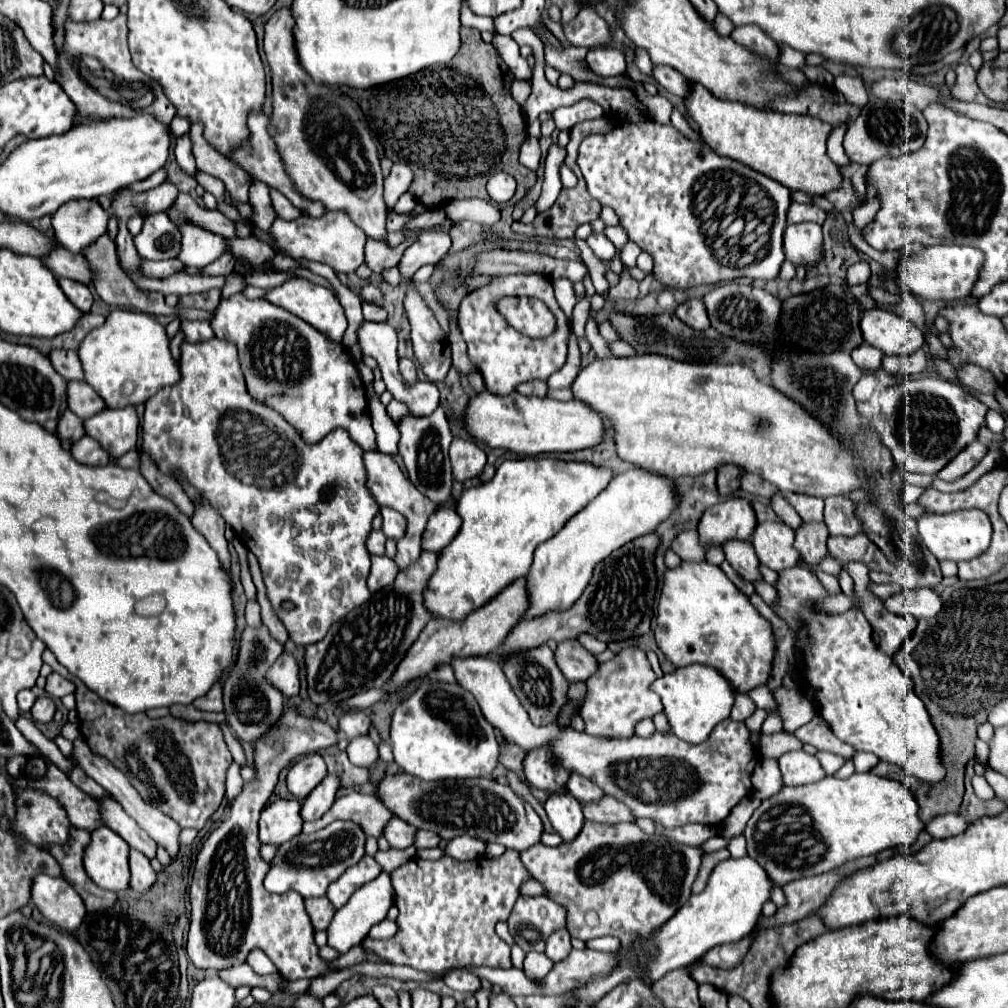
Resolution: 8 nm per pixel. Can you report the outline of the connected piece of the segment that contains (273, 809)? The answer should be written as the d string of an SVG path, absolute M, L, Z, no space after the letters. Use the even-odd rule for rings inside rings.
M275 800L261 810L259 840L263 844L283 844L301 834L301 804L297 800Z

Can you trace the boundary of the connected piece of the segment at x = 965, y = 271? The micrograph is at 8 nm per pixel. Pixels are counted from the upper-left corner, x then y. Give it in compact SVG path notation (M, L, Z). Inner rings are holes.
M931 246L931 248L907 248L899 262L899 284L905 292L921 296L925 300L959 300L969 298L975 282L981 274L985 256L973 246Z

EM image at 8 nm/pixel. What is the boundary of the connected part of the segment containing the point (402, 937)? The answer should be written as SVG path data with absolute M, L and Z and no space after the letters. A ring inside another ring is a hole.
M505 850L499 858L473 858L473 860L455 860L443 856L441 860L421 860L411 858L403 866L391 872L391 882L395 888L395 906L399 908L397 916L397 934L389 940L369 938L369 948L377 956L385 958L389 964L411 966L423 972L445 972L449 968L461 966L491 966L491 968L511 968L511 948L495 936L495 924L507 922L509 912L519 898L523 882L531 880L531 872L523 866L517 850Z

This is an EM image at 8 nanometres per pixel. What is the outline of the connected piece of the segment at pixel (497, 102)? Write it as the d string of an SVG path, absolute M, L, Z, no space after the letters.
M461 28L461 38L461 50L447 64L429 66L407 78L367 90L347 88L347 94L359 104L361 112L365 114L373 136L385 148L385 156L393 162L405 162L415 172L415 180L409 192L415 194L415 198L427 208L441 206L445 198L481 198L493 202L485 186L493 174L503 170L517 180L517 192L513 202L523 198L537 182L535 172L521 166L519 162L519 144L523 142L525 116L521 106L511 96L513 72L503 62L495 46L481 40L479 30Z

